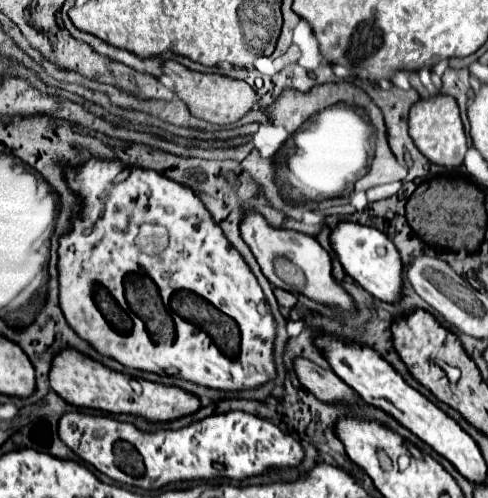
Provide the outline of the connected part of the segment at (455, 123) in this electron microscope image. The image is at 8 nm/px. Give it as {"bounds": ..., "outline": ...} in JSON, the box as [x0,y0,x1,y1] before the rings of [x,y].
{"bounds":[409,94,467,168],"outline":[[[435,94],[429,100],[419,100],[417,104],[413,104],[409,112],[409,136],[413,138],[413,144],[419,148],[419,152],[431,164],[439,164],[447,168],[457,168],[463,164],[467,152],[467,138],[459,118],[459,106],[455,98]]]}

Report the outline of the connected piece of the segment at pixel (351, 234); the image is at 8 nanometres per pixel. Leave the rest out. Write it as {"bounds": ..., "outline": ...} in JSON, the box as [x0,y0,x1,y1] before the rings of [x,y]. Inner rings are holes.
{"bounds":[331,222,403,304],"outline":[[[341,222],[333,228],[331,244],[345,272],[367,292],[371,292],[377,300],[397,304],[403,298],[403,262],[395,244],[385,234],[381,234],[377,228]]]}

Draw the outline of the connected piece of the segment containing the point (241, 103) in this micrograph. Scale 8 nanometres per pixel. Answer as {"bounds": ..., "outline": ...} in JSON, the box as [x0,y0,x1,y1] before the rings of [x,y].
{"bounds":[163,60,259,126],"outline":[[[173,60],[163,62],[163,74],[175,82],[173,92],[189,106],[189,112],[195,118],[201,118],[201,120],[217,124],[217,126],[233,124],[233,122],[241,120],[259,102],[259,94],[243,80],[233,80],[227,76],[219,76],[219,74],[191,72]]]}

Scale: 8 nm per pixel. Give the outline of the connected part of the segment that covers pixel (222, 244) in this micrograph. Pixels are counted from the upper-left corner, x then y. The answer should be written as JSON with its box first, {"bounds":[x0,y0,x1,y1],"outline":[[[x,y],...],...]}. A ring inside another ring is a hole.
{"bounds":[59,160,277,392],"outline":[[[115,160],[89,162],[85,170],[69,170],[67,174],[71,190],[83,200],[81,214],[71,220],[73,232],[59,240],[59,300],[69,326],[99,354],[117,360],[125,368],[155,372],[159,376],[175,376],[223,392],[253,390],[269,380],[275,380],[277,368],[273,344],[277,324],[271,308],[261,308],[261,304],[265,304],[265,294],[241,254],[229,244],[225,234],[221,234],[221,228],[213,222],[213,218],[205,214],[205,206],[197,202],[193,190],[185,190],[185,186],[169,182],[169,178],[153,174],[153,170],[131,170],[131,180],[115,182],[119,172],[121,164]],[[145,222],[155,222],[169,230],[169,244],[157,256],[147,256],[135,246],[139,226]],[[127,274],[149,276],[157,284],[165,306],[169,306],[169,300],[177,290],[195,292],[215,304],[215,308],[239,324],[239,356],[235,360],[223,356],[207,332],[197,330],[193,322],[183,320],[179,314],[173,314],[177,328],[175,342],[163,348],[155,346],[145,330],[145,324],[129,310],[125,300],[123,278]],[[95,286],[103,286],[131,316],[131,334],[117,332],[103,318],[93,300]]]}

